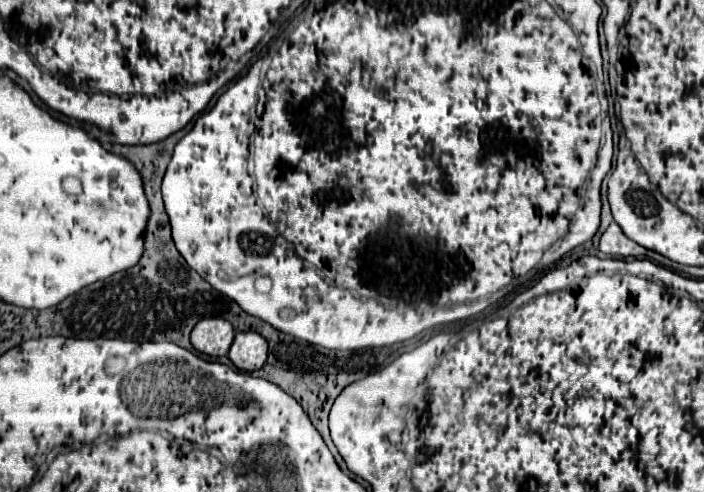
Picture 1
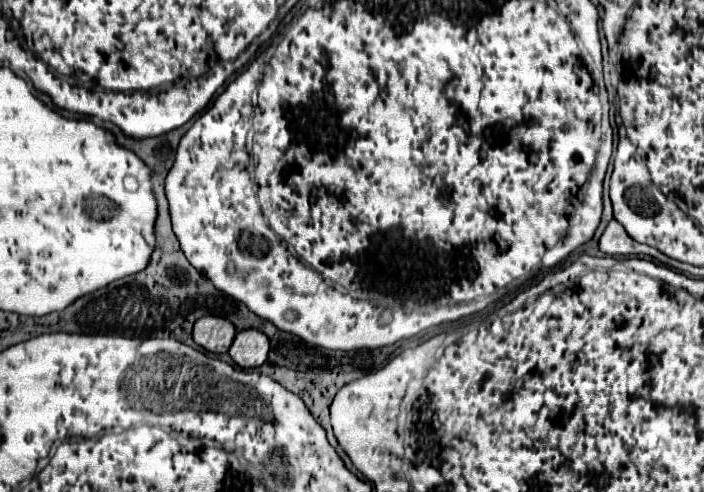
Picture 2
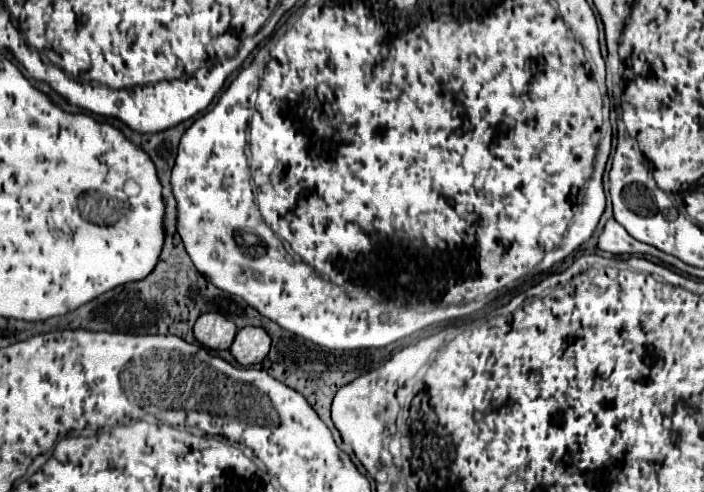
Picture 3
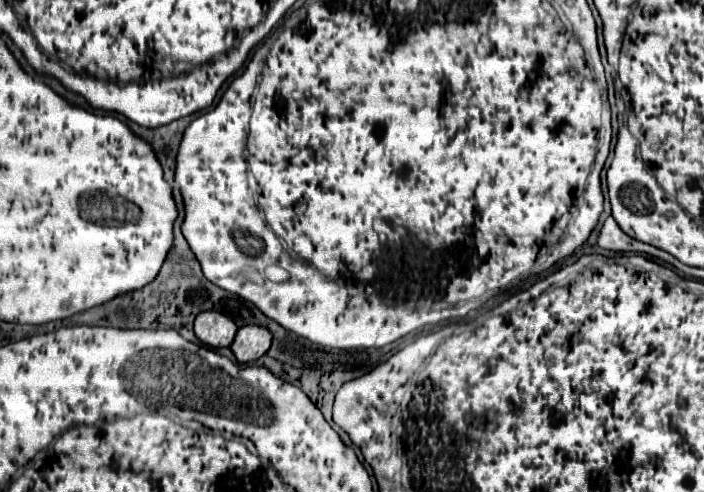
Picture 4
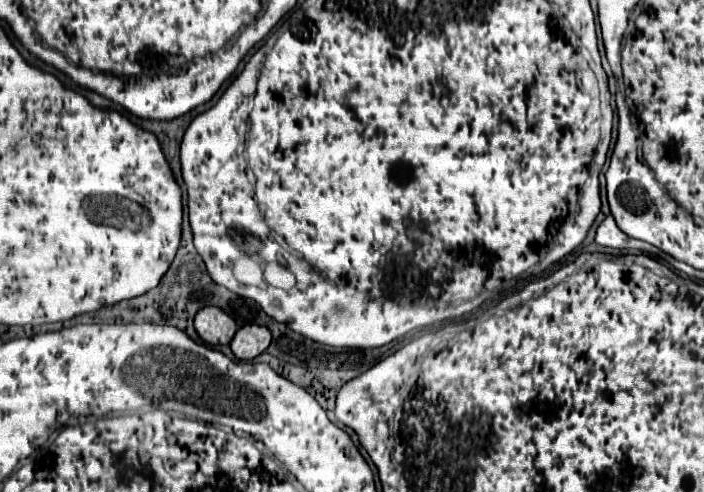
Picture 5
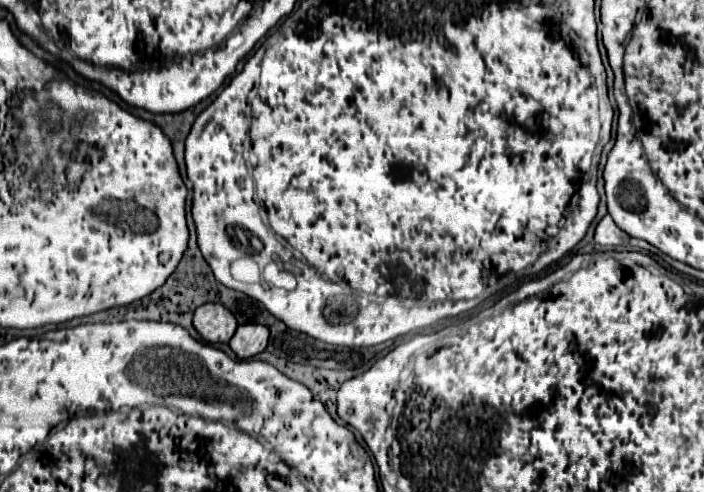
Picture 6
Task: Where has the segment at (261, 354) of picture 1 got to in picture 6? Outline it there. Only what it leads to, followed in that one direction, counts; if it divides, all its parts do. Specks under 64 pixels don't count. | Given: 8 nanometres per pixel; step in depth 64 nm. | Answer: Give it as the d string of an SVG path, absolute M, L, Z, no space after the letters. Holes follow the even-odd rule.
M242 324L242 326L238 326L236 334L232 336L230 348L238 358L246 360L246 358L260 354L266 348L268 338L270 338L270 332L268 332L266 326Z

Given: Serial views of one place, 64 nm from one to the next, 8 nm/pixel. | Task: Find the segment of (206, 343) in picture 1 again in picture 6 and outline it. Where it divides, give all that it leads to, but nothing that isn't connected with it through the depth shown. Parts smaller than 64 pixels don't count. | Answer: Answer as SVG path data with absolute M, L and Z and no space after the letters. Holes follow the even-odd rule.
M204 304L194 312L194 328L210 344L228 342L236 332L236 318L222 304Z

